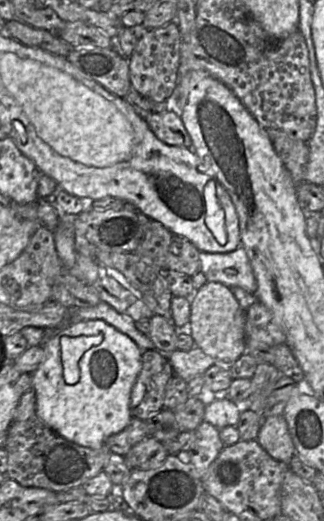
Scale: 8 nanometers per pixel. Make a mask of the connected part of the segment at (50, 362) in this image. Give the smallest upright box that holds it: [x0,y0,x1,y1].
[32,319,141,449]

